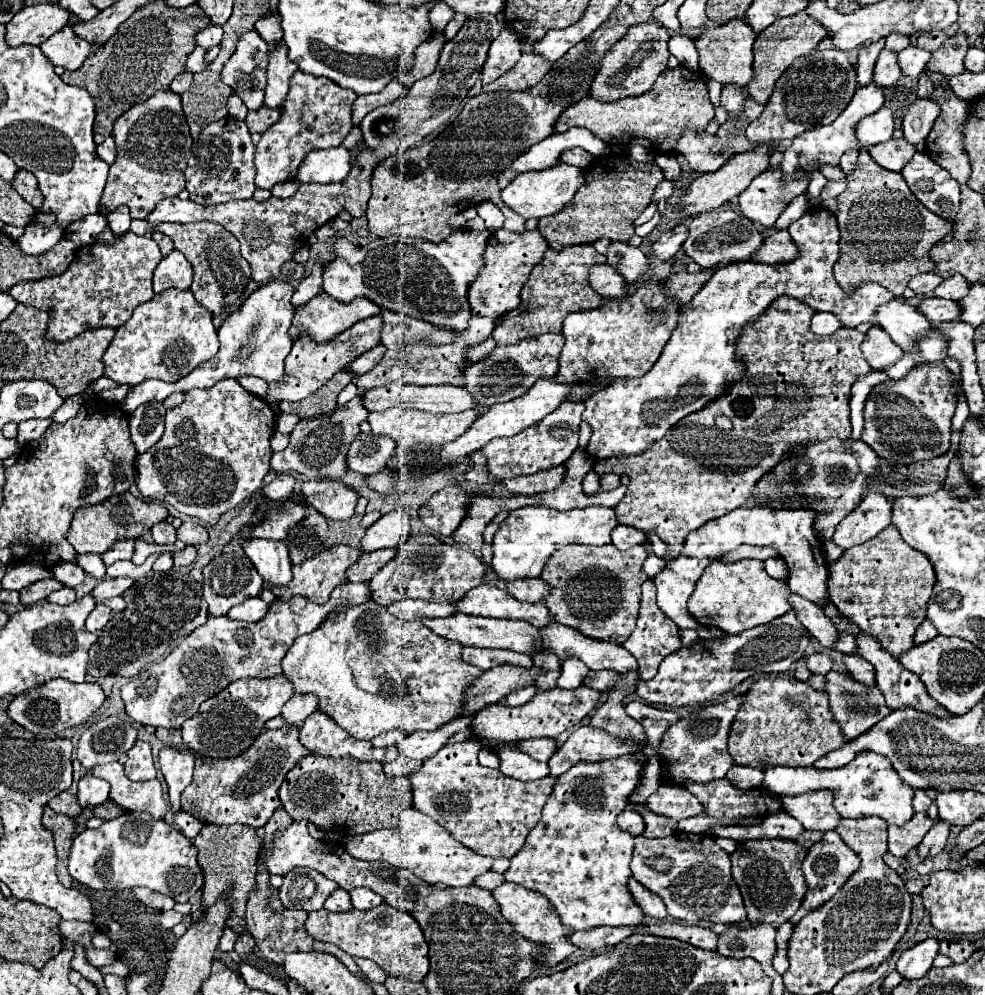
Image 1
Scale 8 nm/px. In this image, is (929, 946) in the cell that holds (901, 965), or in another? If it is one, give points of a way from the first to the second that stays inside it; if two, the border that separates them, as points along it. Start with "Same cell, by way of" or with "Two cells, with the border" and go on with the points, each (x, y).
Same cell, by way of (907, 958)

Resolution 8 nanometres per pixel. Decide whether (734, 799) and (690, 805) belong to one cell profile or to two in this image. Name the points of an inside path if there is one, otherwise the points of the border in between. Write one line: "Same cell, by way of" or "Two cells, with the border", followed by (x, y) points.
Two cells, with the border (678, 823), (687, 818), (702, 815), (706, 811), (700, 799), (696, 798), (689, 790), (686, 790), (685, 786)

